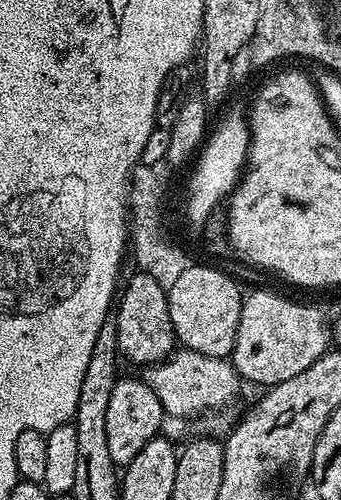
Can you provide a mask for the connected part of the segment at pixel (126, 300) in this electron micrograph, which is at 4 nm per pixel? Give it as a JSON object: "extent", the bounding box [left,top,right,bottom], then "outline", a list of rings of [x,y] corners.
{"extent":[113,272,177,368],"outline":[[[140,272],[133,274],[127,287],[126,282],[122,287],[113,321],[117,328],[120,355],[126,361],[128,358],[129,361],[136,362],[140,368],[146,368],[170,358],[176,349],[177,339],[173,332],[173,320],[169,320],[166,289],[157,284],[157,280],[153,280],[152,276]]]}

